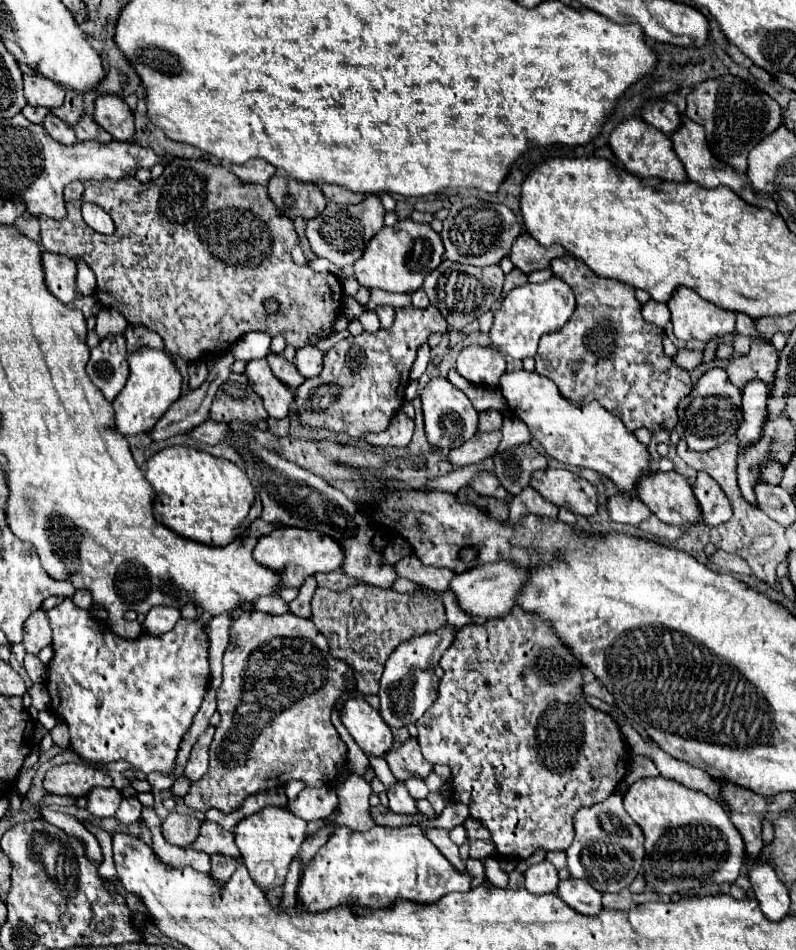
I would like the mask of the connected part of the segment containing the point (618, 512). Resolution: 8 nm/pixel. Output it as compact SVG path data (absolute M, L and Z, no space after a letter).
M613 494L607 500L607 510L615 522L631 526L639 526L645 518L649 518L649 508L641 500L627 498L625 494Z

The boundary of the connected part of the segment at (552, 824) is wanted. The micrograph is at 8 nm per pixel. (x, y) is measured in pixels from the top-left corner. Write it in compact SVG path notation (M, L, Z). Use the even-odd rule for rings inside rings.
M515 606L509 612L509 616L505 616L503 620L487 620L487 624L483 626L473 624L473 626L461 628L455 644L443 654L439 664L445 670L445 676L441 678L441 684L439 684L439 696L433 702L433 706L427 710L427 714L423 714L423 718L419 718L419 722L415 724L419 730L417 740L419 740L425 760L433 764L447 764L451 768L451 780L449 780L451 800L465 804L469 808L469 816L489 828L499 854L503 854L505 858L525 860L535 850L543 850L543 852L567 850L567 846L573 842L573 836L575 836L573 814L583 806L593 806L609 798L619 786L619 782L623 780L627 772L627 760L629 760L629 752L623 744L619 724L609 714L593 710L585 702L583 692L581 692L583 672L581 672L579 660L561 644L561 640L555 636L553 630L547 630L547 624L543 620L539 622L535 614L527 614Z

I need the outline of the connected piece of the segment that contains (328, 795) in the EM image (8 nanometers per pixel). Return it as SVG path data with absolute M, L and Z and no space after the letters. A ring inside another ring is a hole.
M323 786L323 788L305 788L297 800L289 802L287 808L303 818L305 822L315 820L329 820L337 808L337 794L335 788Z

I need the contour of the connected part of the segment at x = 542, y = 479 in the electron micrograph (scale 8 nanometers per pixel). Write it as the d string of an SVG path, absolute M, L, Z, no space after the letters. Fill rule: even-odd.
M537 470L531 476L531 484L547 500L577 516L593 516L597 512L597 488L569 470Z

